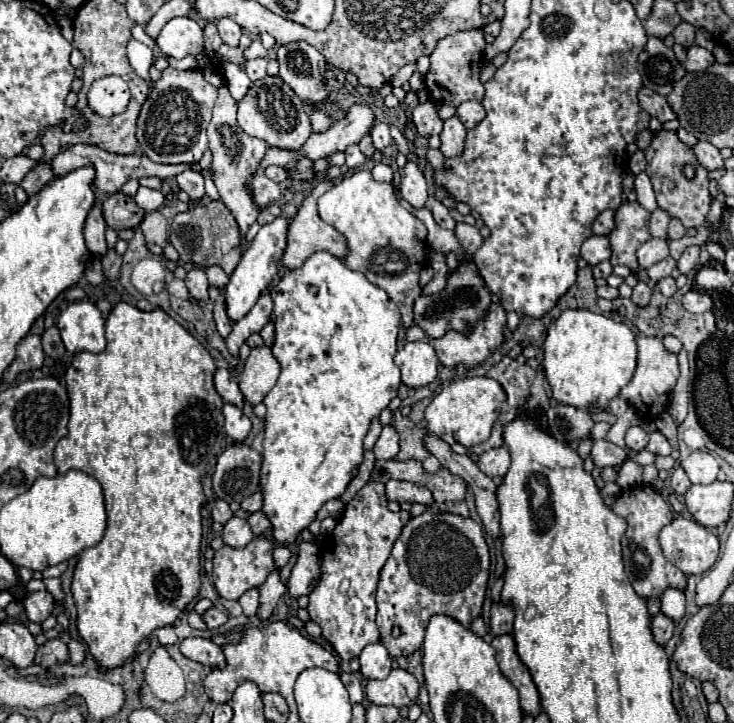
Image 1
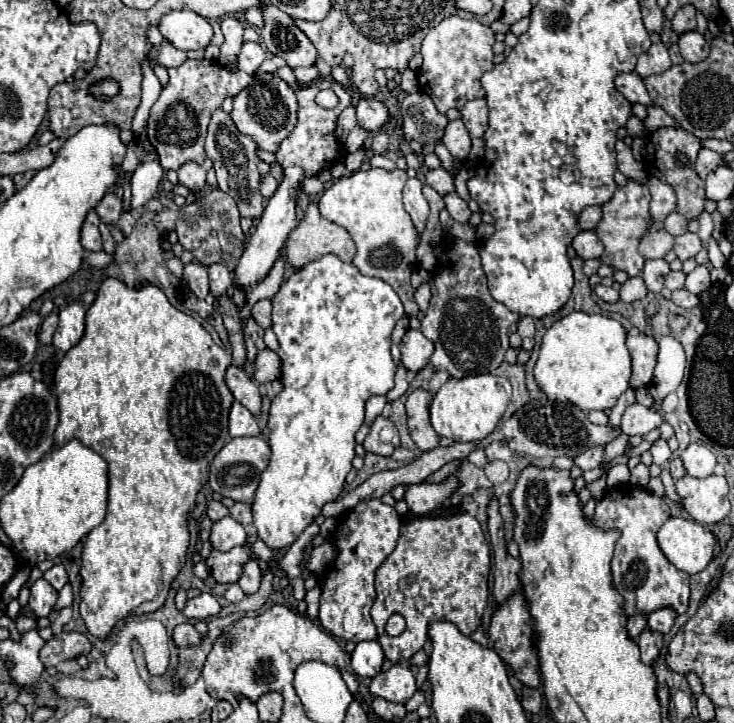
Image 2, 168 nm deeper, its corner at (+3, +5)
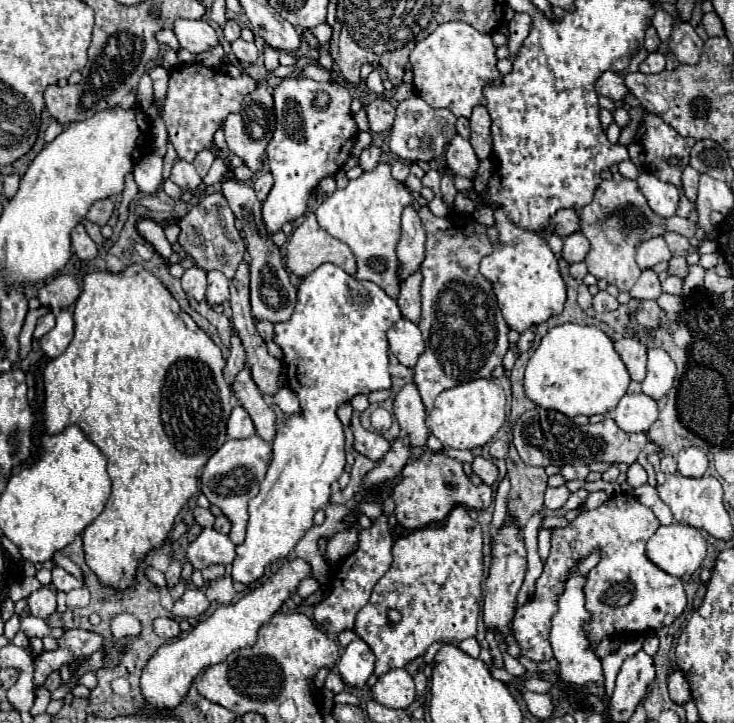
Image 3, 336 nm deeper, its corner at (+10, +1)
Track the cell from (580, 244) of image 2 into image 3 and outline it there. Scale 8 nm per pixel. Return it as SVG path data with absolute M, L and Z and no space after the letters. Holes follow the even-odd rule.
M574 232L570 236L564 238L564 248L562 248L562 256L568 264L574 264L574 262L582 262L586 258L590 250L590 244L588 240L584 238L582 232Z

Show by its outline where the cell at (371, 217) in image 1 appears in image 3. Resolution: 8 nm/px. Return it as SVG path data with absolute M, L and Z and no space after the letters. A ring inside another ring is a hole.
M378 164L372 172L364 172L360 178L350 180L344 190L336 190L318 208L316 218L322 230L348 244L358 262L358 280L378 284L390 298L398 298L398 258L396 244L400 240L400 216L404 206L414 200L406 186L392 178L390 164Z

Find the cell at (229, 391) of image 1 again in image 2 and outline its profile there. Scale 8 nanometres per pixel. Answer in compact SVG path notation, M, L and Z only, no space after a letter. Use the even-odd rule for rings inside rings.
M239 366L227 368L225 382L237 402L241 402L247 410L251 410L251 414L259 414L259 410L261 410L259 386Z

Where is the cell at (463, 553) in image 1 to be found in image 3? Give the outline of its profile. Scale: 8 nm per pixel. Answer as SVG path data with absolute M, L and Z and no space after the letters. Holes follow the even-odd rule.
M454 506L446 518L446 524L440 526L440 528L420 528L420 530L414 530L412 534L408 536L402 536L400 540L396 540L394 544L394 550L392 550L392 556L394 556L394 562L390 566L390 570L378 580L378 584L374 586L374 592L368 600L368 604L356 614L356 634L372 648L372 652L376 654L376 668L374 668L374 674L376 676L384 676L388 670L394 670L394 668L402 668L406 666L408 662L412 662L414 658L418 656L424 656L426 650L430 648L430 644L434 644L436 640L446 640L446 642L462 642L470 636L476 634L476 622L478 622L478 614L480 614L480 608L482 608L482 576L484 576L484 566L482 566L482 532L480 532L480 524L476 520L470 518L468 510L464 506ZM388 610L398 610L402 614L400 622L398 624L390 624L388 622Z

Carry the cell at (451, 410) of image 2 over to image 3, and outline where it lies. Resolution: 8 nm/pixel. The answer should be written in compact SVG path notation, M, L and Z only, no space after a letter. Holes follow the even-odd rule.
M478 378L450 390L438 394L434 410L428 414L430 432L442 442L444 448L456 450L472 450L476 446L484 446L492 440L498 428L506 420L506 396L504 390L492 380Z

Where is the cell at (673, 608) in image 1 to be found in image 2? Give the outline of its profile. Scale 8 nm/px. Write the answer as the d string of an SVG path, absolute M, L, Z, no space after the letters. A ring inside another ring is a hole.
M663 606L663 610L655 610L655 614L649 614L647 618L647 628L663 634L669 632L673 624L675 624L675 610L671 610L671 606Z

